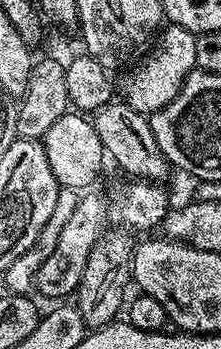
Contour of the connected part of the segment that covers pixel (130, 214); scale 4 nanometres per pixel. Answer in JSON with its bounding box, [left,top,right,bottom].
[34,179,170,299]

